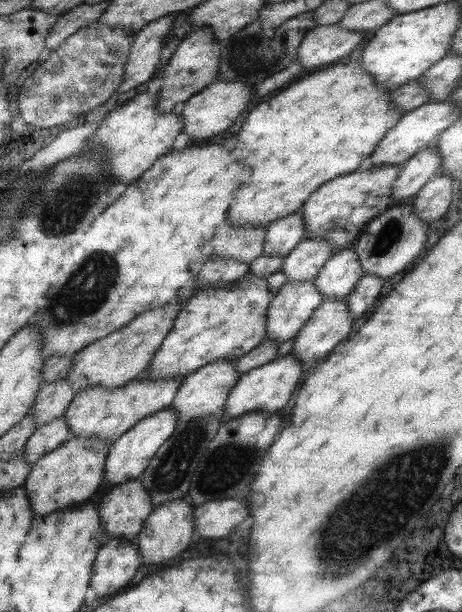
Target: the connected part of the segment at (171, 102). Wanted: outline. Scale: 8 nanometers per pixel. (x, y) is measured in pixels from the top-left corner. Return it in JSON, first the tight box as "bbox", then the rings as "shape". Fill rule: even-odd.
{"bbox":[158,27,221,113],"shape":[[[209,27],[194,29],[191,33],[178,40],[174,45],[175,51],[164,68],[160,77],[163,85],[158,91],[159,113],[171,113],[177,110],[196,93],[219,81],[219,56],[221,45],[215,42]]]}

